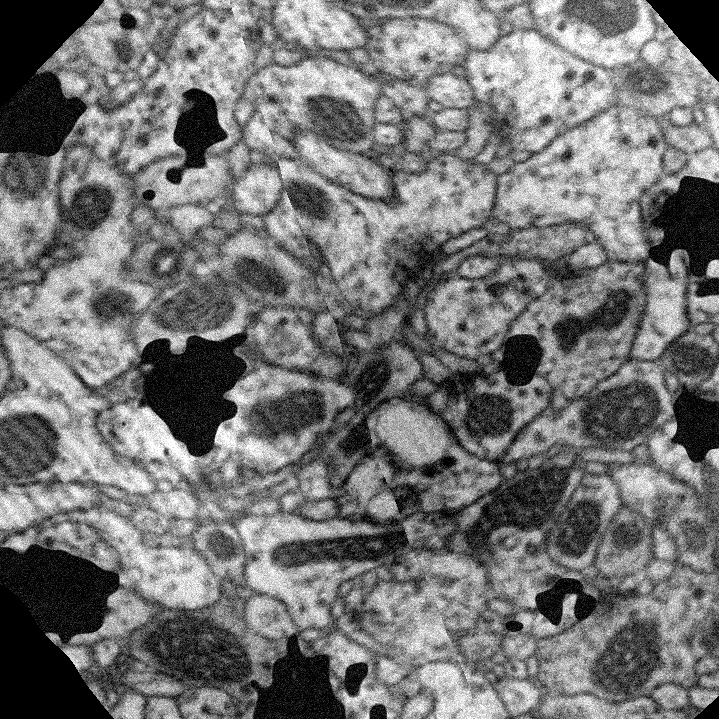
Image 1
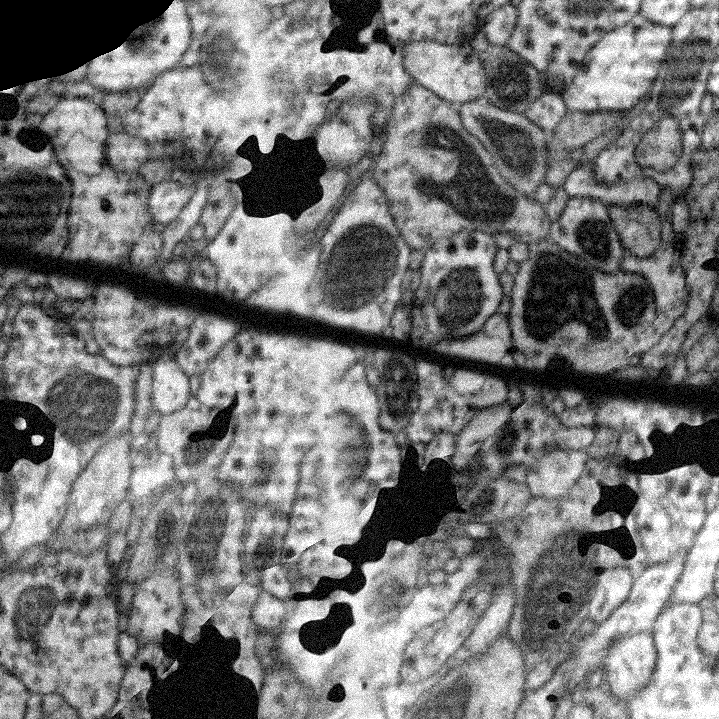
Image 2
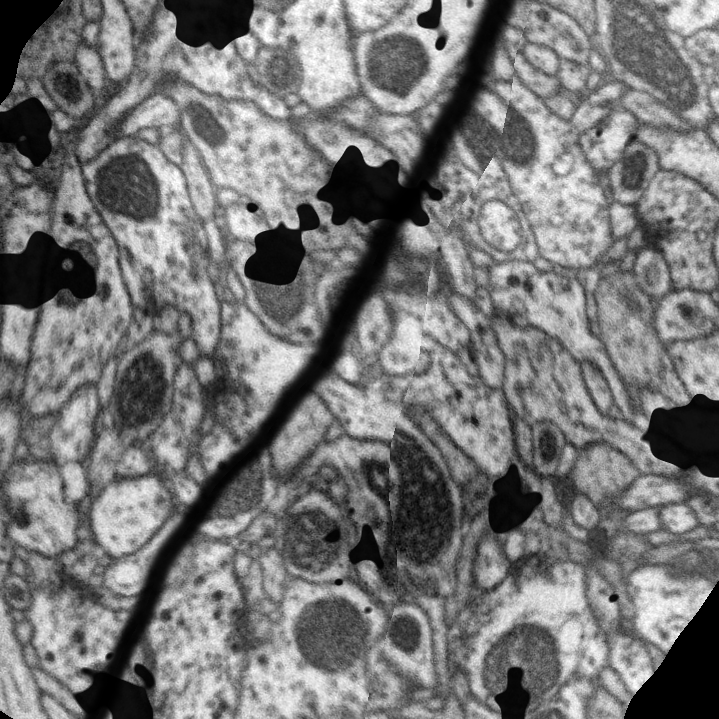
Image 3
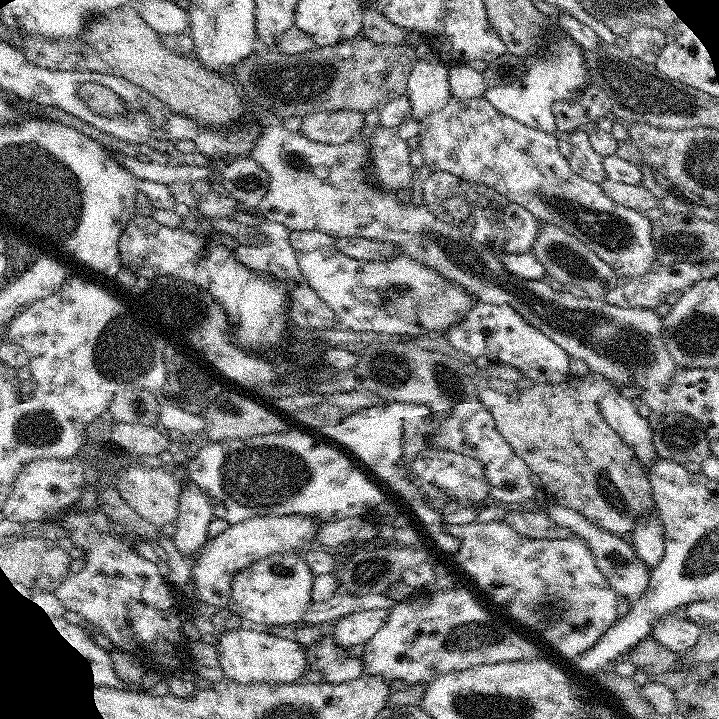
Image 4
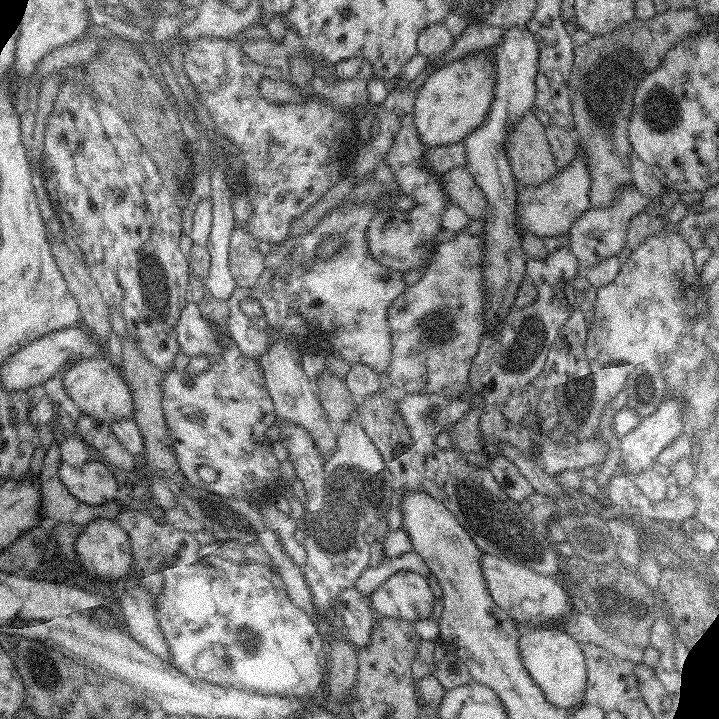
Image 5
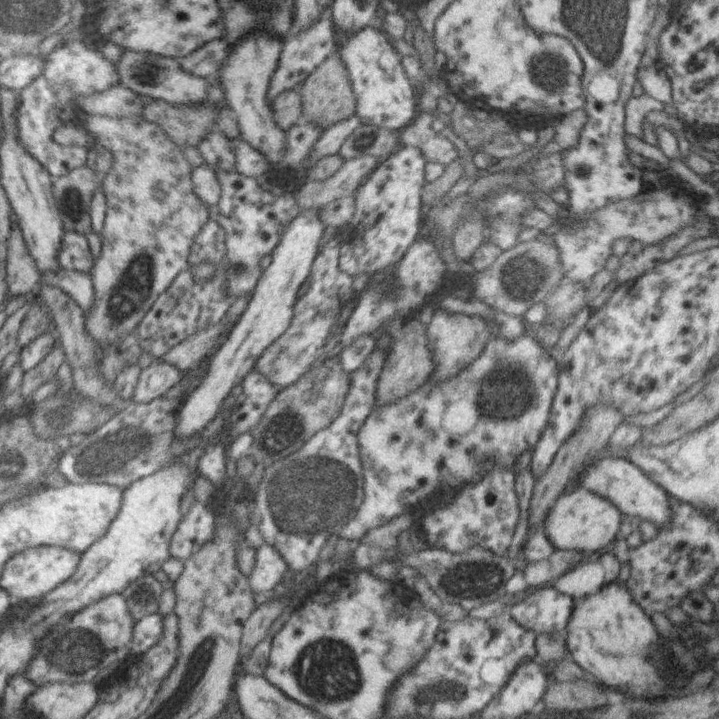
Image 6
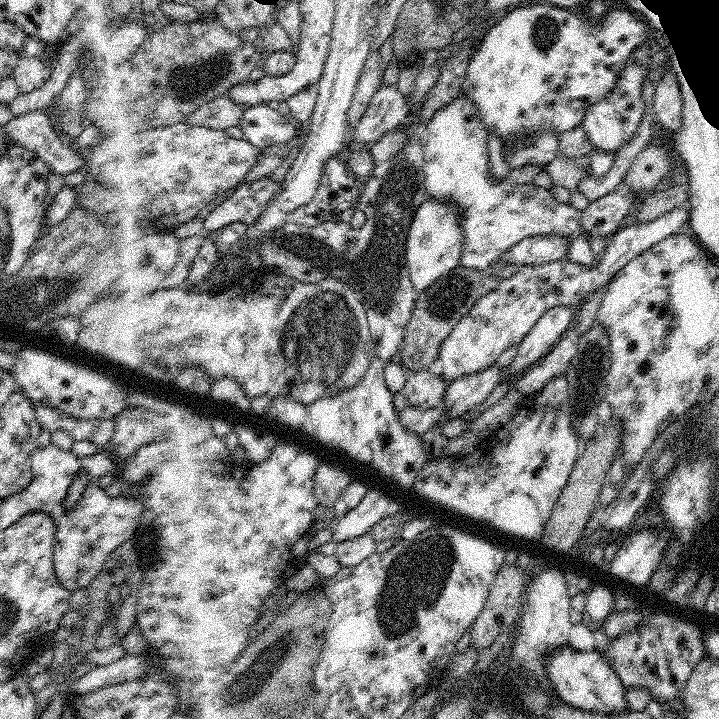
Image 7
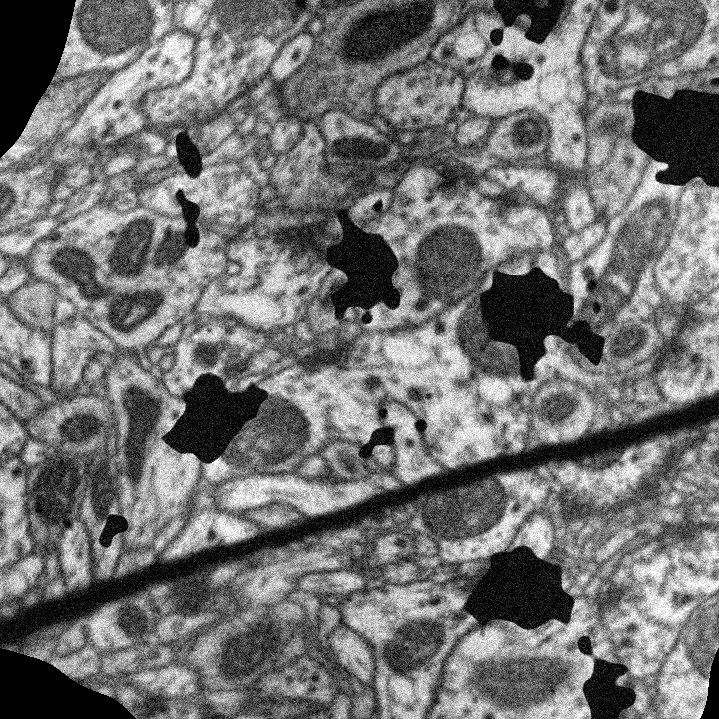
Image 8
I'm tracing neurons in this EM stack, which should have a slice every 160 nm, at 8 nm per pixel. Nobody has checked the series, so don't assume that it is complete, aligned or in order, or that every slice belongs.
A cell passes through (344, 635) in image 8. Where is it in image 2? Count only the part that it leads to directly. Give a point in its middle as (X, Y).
(124, 151)

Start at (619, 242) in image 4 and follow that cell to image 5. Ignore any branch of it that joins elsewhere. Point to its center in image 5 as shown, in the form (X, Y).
(638, 323)

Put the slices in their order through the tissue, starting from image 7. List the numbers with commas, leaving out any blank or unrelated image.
7, 5, 6, 3, 4, 1, 2, 8

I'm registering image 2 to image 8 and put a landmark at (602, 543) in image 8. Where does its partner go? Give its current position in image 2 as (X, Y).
(22, 323)

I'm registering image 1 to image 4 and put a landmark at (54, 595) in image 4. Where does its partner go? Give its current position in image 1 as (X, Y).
(152, 16)

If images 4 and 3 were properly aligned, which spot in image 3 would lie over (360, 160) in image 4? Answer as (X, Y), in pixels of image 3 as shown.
(551, 320)

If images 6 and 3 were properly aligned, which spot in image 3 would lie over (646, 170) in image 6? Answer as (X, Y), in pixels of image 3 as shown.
(378, 692)

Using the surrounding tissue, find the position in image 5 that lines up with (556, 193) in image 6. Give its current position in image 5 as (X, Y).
(259, 154)

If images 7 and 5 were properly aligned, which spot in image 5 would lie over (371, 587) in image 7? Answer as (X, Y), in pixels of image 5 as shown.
(165, 225)

